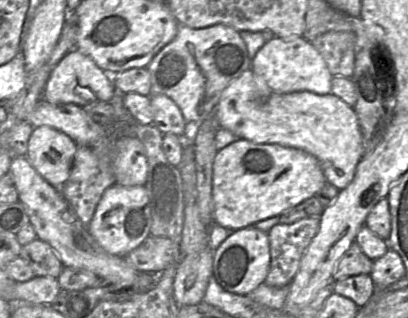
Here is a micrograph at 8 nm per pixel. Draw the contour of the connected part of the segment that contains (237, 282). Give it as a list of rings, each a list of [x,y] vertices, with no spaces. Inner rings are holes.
[[[254,227],[236,230],[214,251],[213,277],[227,292],[248,295],[263,284],[270,267],[270,245],[268,233]]]

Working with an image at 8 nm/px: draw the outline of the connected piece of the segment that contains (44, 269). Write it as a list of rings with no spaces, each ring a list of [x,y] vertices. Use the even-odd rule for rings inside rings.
[[[38,238],[22,246],[20,257],[30,266],[36,277],[58,278],[64,268],[53,248]]]

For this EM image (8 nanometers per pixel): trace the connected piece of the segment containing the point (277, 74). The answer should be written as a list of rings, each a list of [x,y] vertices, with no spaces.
[[[303,36],[274,37],[267,41],[251,62],[251,69],[273,90],[272,93],[309,91],[318,95],[331,93],[333,75],[320,53]]]

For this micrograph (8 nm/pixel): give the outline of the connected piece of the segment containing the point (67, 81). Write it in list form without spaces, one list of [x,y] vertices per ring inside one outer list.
[[[74,48],[51,72],[43,99],[53,105],[75,104],[84,107],[94,102],[109,102],[117,92],[112,75],[100,68],[90,56]]]

